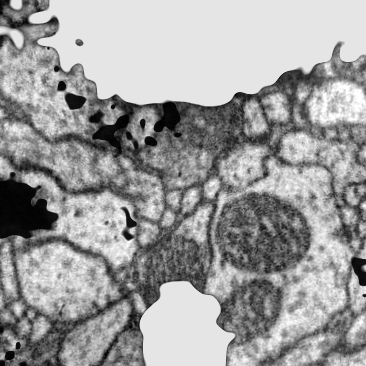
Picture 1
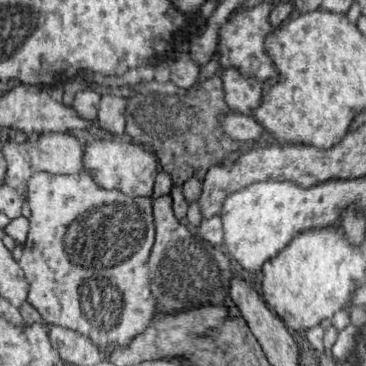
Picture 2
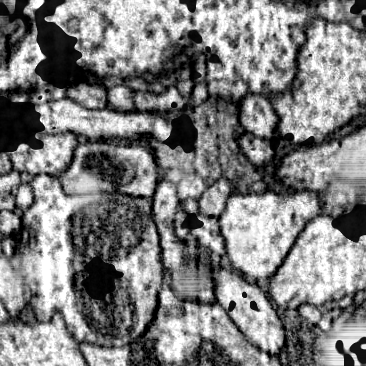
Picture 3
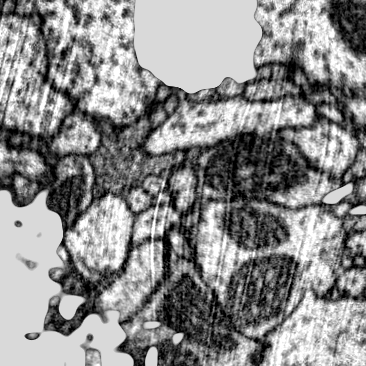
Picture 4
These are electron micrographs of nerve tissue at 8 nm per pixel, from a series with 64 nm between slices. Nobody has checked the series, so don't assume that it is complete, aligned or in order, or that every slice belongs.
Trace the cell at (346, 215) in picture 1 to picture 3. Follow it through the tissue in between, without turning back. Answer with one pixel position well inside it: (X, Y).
(10, 224)

